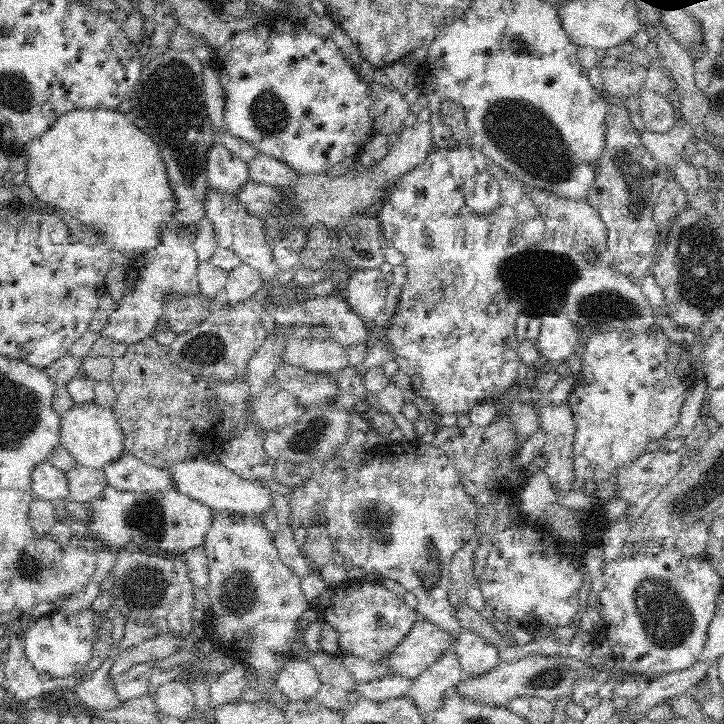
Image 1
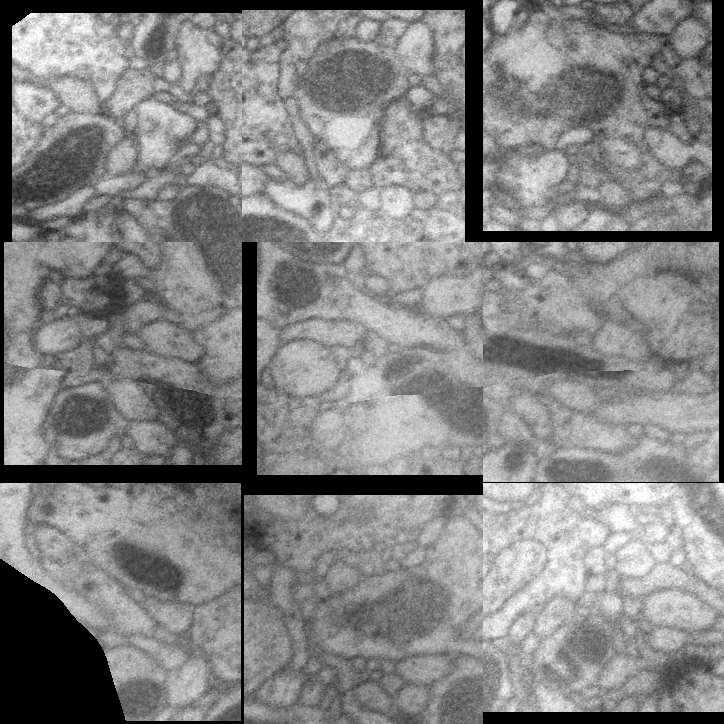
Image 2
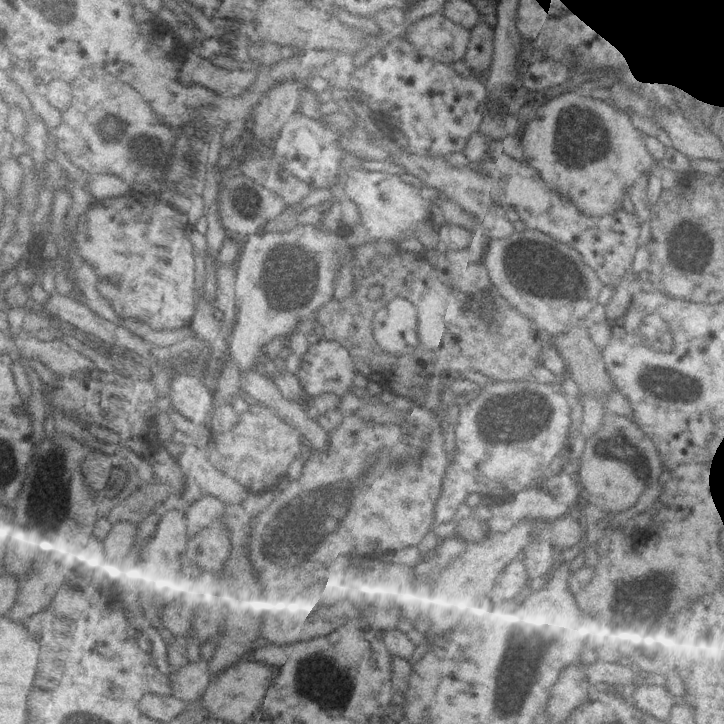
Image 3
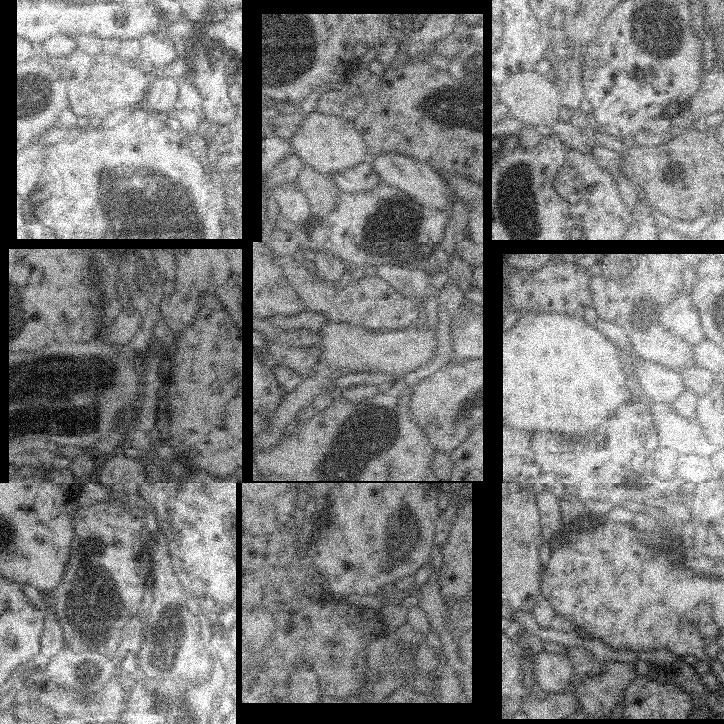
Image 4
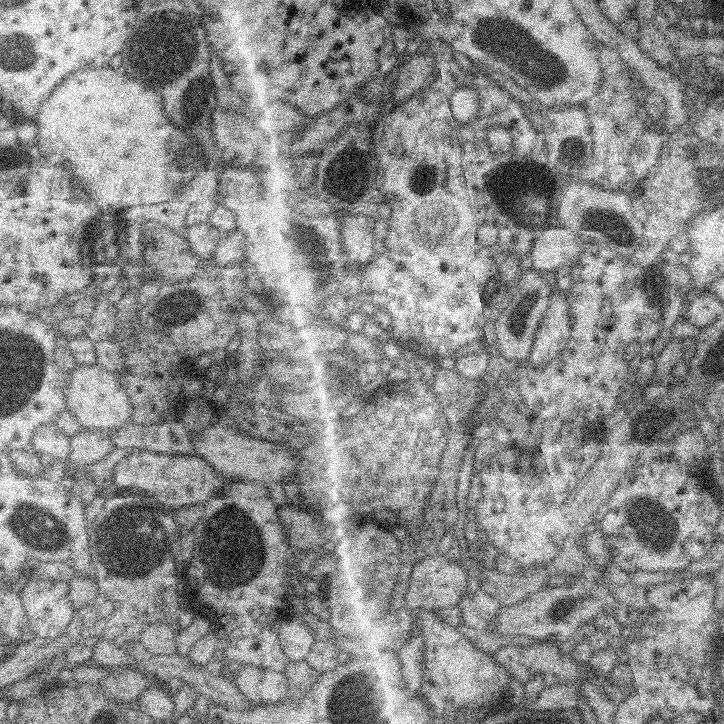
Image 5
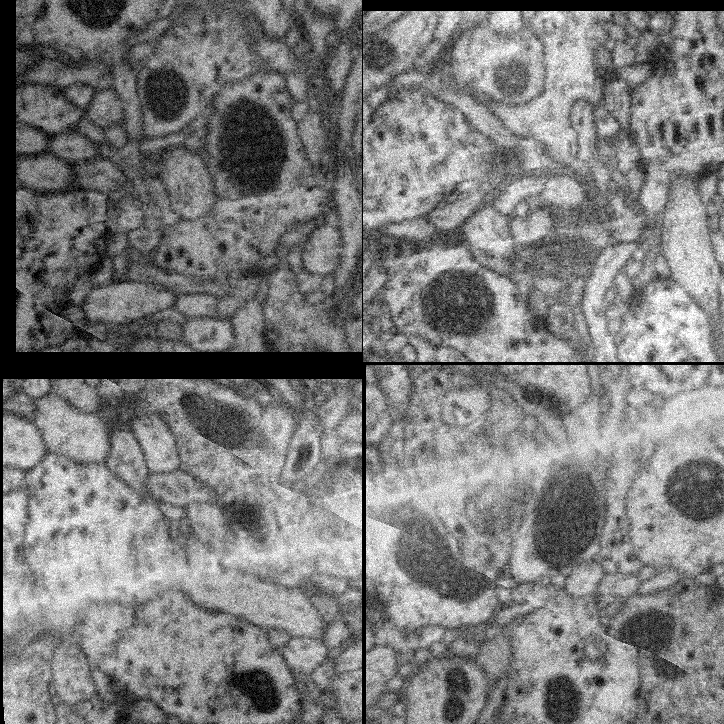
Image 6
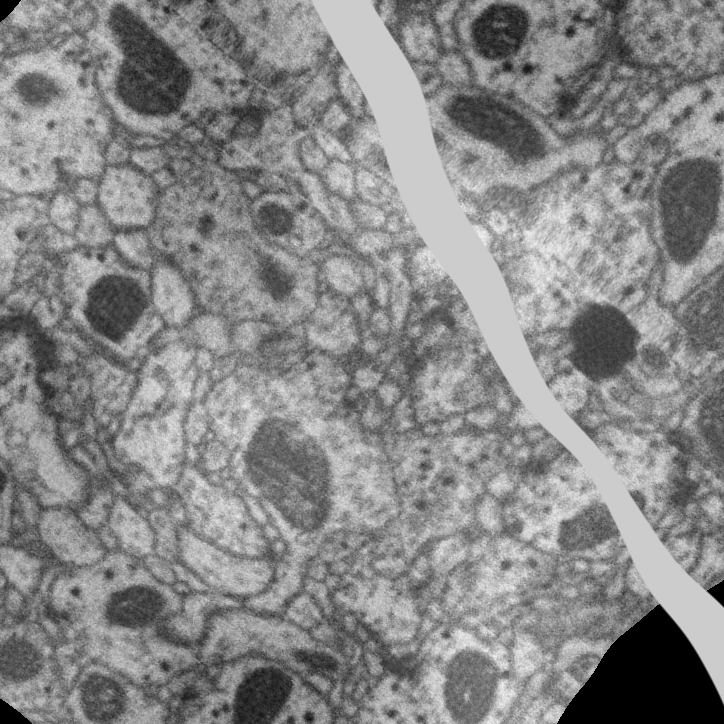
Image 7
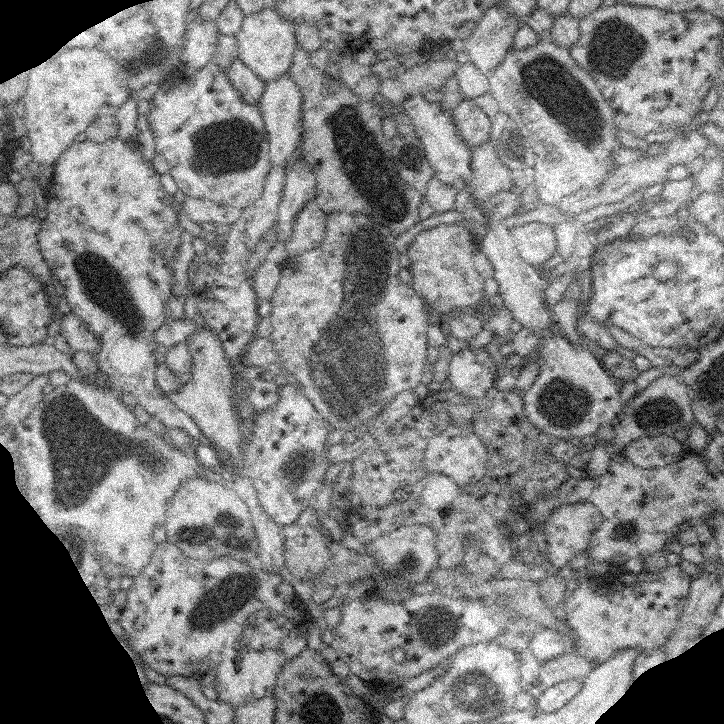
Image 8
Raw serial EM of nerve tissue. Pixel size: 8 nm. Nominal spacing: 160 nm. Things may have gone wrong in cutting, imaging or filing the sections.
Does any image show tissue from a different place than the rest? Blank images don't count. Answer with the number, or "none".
2

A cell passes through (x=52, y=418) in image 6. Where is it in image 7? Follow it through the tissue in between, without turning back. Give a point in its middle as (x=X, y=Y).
(x=173, y=299)

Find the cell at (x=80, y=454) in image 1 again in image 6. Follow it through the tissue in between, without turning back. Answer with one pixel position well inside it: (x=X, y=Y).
(x=10, y=440)

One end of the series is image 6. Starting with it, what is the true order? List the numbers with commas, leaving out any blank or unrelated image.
6, 3, 8, 4, 7, 1, 5

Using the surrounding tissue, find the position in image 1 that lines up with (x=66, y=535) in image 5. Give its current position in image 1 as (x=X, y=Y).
(x=76, y=580)

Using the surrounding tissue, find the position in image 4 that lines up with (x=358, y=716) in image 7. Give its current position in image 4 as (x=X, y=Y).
(x=600, y=138)

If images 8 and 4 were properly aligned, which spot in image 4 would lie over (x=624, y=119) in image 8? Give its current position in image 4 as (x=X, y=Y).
(x=64, y=342)

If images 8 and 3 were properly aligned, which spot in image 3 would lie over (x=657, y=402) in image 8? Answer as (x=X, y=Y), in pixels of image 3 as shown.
(x=229, y=203)

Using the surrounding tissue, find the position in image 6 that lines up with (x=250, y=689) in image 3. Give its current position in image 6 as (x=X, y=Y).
(x=98, y=456)

